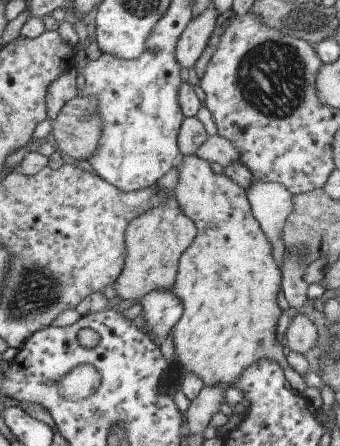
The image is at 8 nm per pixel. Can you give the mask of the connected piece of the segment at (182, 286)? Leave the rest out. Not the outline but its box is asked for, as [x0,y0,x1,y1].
[171,154,306,395]

